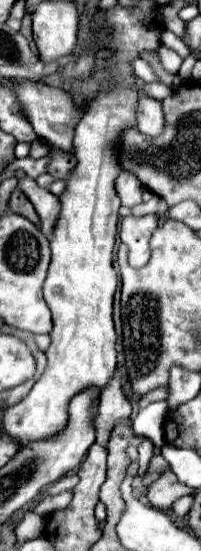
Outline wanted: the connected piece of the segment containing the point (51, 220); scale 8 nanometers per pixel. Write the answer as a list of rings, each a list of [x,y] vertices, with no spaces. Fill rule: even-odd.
[[[28,177],[20,179],[20,189],[32,201],[32,205],[34,205],[34,209],[40,215],[40,221],[42,221],[42,227],[40,229],[50,239],[52,237],[52,229],[56,225],[56,219],[60,215],[60,199],[56,195],[52,195],[48,189],[38,187]]]

